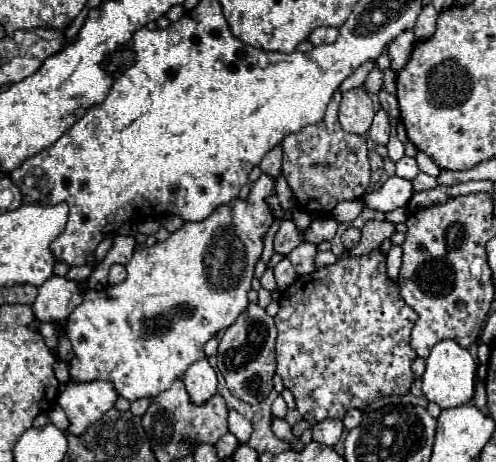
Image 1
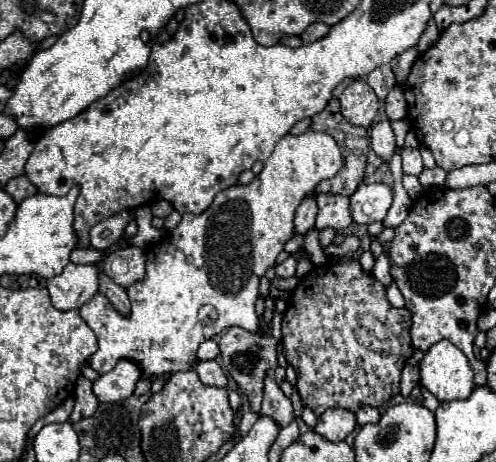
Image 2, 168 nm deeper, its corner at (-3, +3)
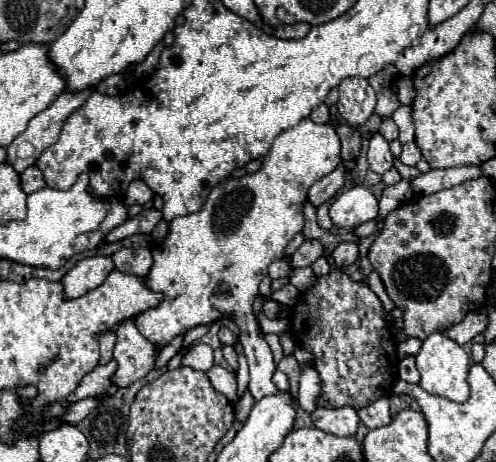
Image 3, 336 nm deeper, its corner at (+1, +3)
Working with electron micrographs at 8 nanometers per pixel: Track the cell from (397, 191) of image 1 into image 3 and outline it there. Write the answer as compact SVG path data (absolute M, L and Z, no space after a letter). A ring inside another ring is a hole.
M354 185L334 199L330 207L330 217L334 225L354 229L378 217L378 199L374 197L370 187Z

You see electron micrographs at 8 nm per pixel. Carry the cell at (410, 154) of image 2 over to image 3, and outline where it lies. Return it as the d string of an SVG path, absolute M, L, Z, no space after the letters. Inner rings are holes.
M406 143L406 145L402 147L400 161L402 161L404 165L414 167L414 165L416 165L420 159L422 159L422 153L420 153L420 149L418 149L418 145L416 145L416 143Z

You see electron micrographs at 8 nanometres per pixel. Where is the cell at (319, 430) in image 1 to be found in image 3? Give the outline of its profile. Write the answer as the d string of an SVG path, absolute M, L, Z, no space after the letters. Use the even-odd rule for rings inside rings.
M318 407L312 413L312 421L314 421L314 427L338 437L352 437L360 423L358 413L352 407L340 407L340 409Z

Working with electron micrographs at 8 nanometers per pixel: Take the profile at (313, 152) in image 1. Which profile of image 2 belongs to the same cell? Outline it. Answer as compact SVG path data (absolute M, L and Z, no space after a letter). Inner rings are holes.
M330 99L330 103L326 105L326 109L312 117L312 129L330 133L336 139L336 143L338 143L342 155L344 155L342 169L332 179L322 181L316 187L316 193L338 193L338 195L350 197L356 191L356 187L362 183L362 179L364 179L364 167L366 167L366 155L368 155L368 133L366 133L366 129L356 127L356 125L350 125L348 119L344 119L344 115L340 113L338 99Z

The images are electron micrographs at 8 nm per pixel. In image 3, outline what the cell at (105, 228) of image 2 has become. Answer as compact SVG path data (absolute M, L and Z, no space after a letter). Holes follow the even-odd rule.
M132 183L126 191L126 197L124 197L124 205L130 207L130 205L146 205L150 199L154 197L154 193L146 187L146 183Z

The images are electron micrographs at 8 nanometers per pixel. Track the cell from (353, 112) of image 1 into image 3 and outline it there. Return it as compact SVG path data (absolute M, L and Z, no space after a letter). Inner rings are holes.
M362 77L344 79L338 85L340 99L338 99L338 113L350 125L362 125L376 107L376 93Z

